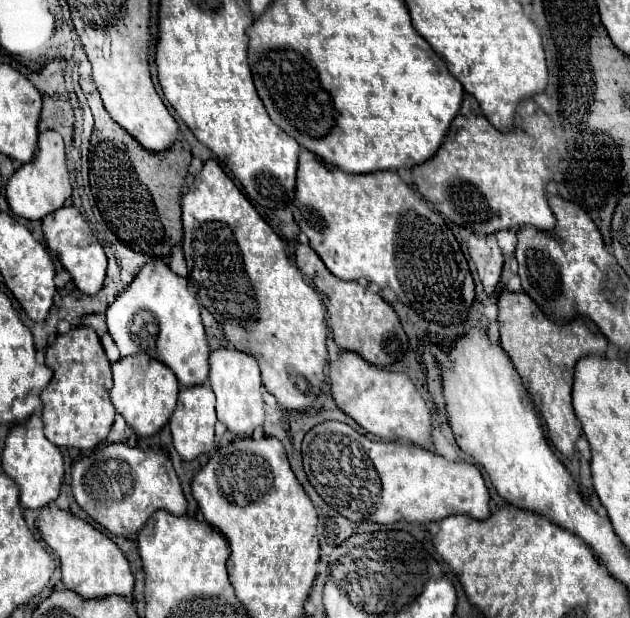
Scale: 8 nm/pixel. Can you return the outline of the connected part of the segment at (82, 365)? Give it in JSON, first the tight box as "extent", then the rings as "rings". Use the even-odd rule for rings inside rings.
{"extent":[42,327,114,449],"rings":[[[72,327],[68,333],[56,335],[56,339],[46,349],[46,365],[54,371],[52,381],[42,391],[42,421],[44,435],[58,447],[76,447],[76,449],[94,449],[98,443],[106,441],[106,435],[114,423],[114,405],[110,401],[112,388],[111,363],[102,349],[100,337],[92,327]]]}

